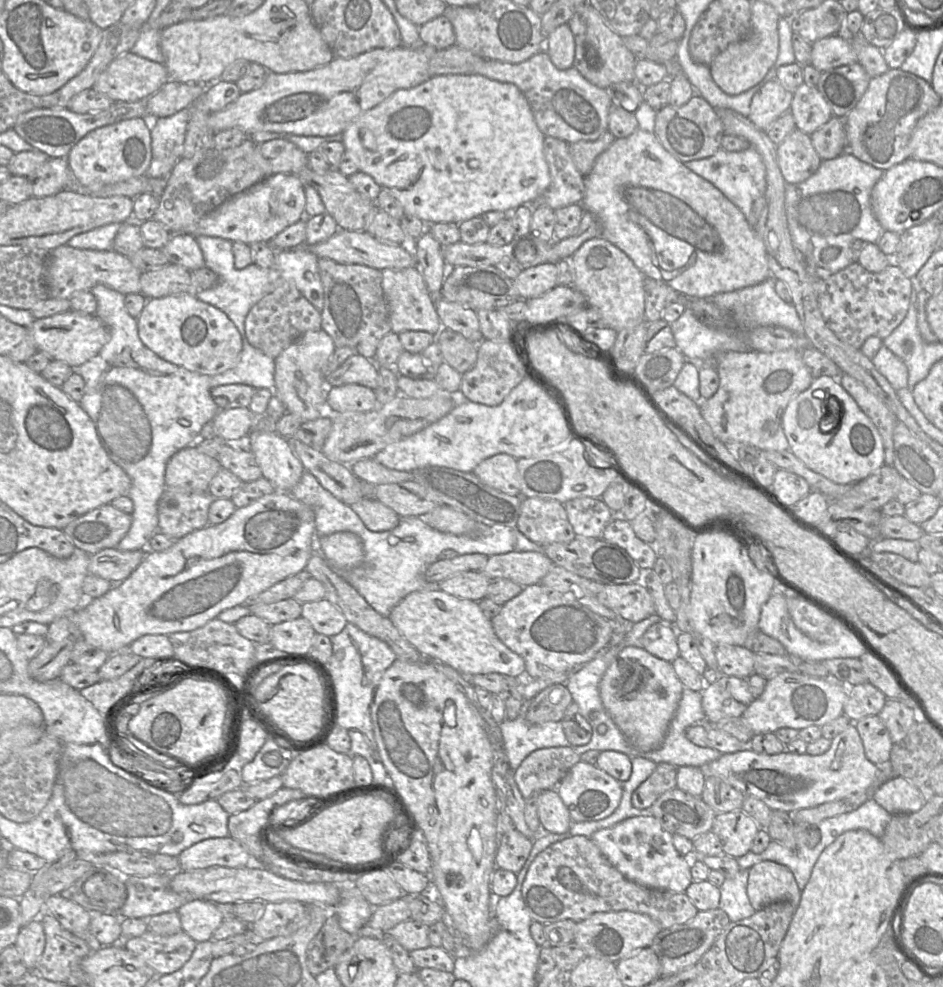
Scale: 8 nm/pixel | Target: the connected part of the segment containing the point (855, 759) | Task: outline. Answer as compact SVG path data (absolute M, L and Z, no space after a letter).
M853 722L843 732L834 737L831 740L830 748L820 755L794 754L786 750L779 754L767 755L756 753L746 747L738 752L722 754L718 759L700 768L705 778L710 776L719 777L743 795L750 795L760 799L772 811L780 810L787 813L816 807L865 791L872 785L879 771L879 767L866 758L862 740Z

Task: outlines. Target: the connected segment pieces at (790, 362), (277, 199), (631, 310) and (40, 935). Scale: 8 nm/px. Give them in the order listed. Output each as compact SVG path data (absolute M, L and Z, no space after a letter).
M785 350L772 353L728 351L717 354L713 364L720 379L718 390L711 398L696 403L713 434L724 444L744 443L760 451L790 450L782 427L782 415L789 401L805 391L814 380L809 368L802 360L800 351Z
M275 174L231 197L203 217L198 222L193 236L218 237L245 244L270 242L279 233L305 217L305 206L305 185L301 179L294 174Z
M596 237L586 241L570 261L575 272L573 287L585 296L587 305L600 311L605 328L619 332L645 321L645 276L622 250Z
M35 919L21 928L14 946L20 955L20 962L29 971L35 969L45 944L46 938L40 919Z

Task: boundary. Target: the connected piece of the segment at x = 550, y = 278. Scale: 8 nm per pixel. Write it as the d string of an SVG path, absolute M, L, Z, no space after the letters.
M545 262L522 270L513 281L520 299L529 300L539 297L556 287L557 279L557 263Z

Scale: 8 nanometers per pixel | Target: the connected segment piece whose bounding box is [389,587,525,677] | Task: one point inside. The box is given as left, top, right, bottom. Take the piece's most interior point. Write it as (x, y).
(441, 626)

